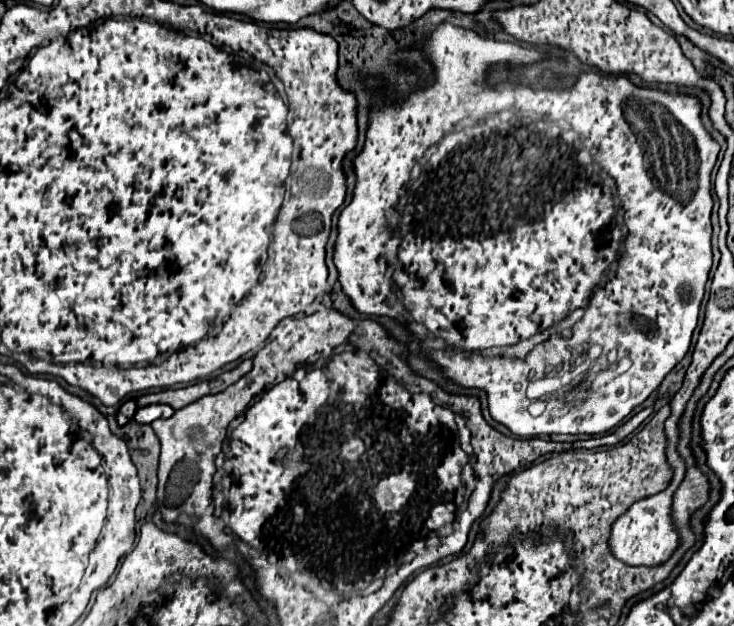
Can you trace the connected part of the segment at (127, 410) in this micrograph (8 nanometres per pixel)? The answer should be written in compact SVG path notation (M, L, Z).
M126 400L126 402L120 406L120 410L118 410L118 416L116 416L118 424L122 426L122 424L126 424L128 420L132 420L134 414L136 414L136 410L138 410L136 400Z

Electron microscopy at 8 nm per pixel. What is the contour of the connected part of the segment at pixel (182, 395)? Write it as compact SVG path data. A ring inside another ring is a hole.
M196 382L196 384L190 384L190 386L184 386L184 388L168 388L168 390L162 390L162 392L148 392L148 394L142 394L138 398L138 406L148 406L148 404L168 404L172 406L174 410L180 410L196 400L200 400L202 396L210 394L210 386L206 382Z

